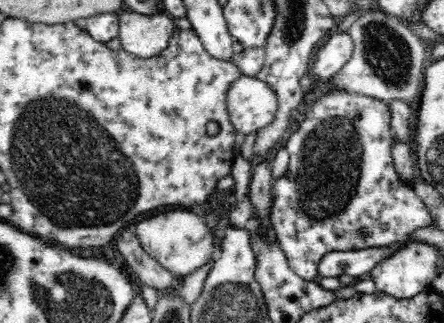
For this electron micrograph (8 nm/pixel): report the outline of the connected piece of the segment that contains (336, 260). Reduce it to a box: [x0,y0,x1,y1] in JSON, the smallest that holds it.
[319,238,420,278]

